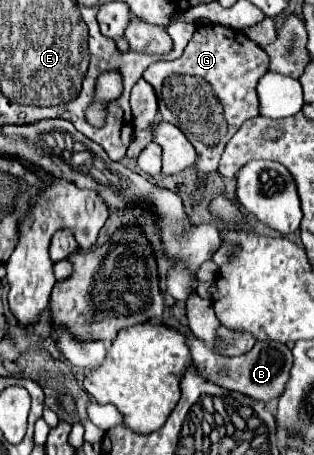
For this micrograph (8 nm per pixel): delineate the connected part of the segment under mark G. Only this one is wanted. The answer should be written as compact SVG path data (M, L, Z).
M197 25L197 31L193 33L191 41L187 43L187 47L185 47L185 51L183 51L183 57L179 57L179 59L175 59L175 61L157 61L157 63L153 63L151 67L147 67L147 69L145 69L143 77L145 77L145 79L155 87L155 93L157 93L157 99L159 99L159 111L161 111L163 121L167 121L167 123L171 123L171 125L177 125L177 127L185 133L185 137L193 143L193 147L197 149L197 153L199 153L197 171L199 171L199 175L201 175L201 177L205 177L207 173L211 173L211 171L215 171L215 169L217 169L217 163L219 163L219 159L221 159L223 147L225 147L225 143L227 143L227 141L237 133L237 129L239 129L247 119L253 119L253 117L257 117L257 115L259 115L259 103L257 103L255 83L257 83L257 81L259 81L259 77L263 77L267 71L269 71L269 55L267 55L267 53L265 53L257 43L253 43L253 41L251 41L251 39L247 39L243 33L239 33L237 29L223 27L223 25Z

